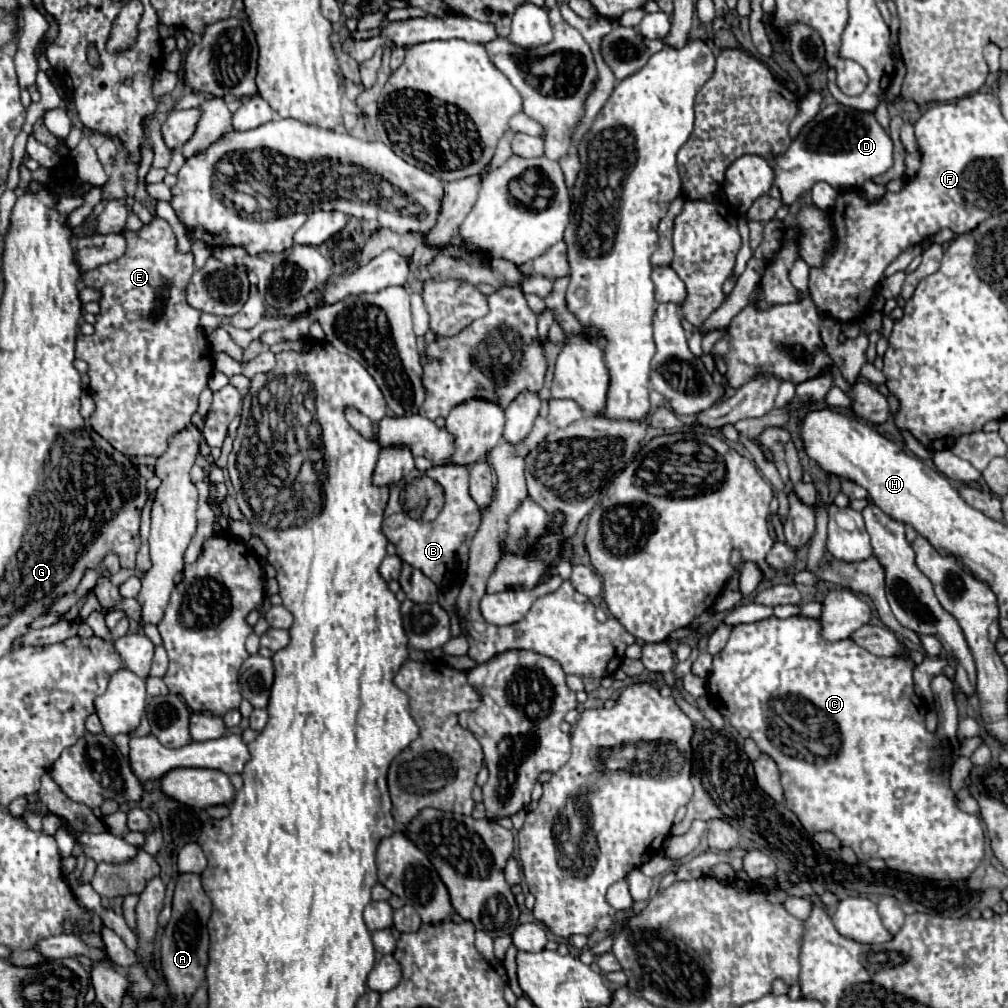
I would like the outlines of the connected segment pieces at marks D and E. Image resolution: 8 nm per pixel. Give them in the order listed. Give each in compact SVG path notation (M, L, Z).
M840 103L826 105L790 147L774 157L774 185L780 189L782 203L792 205L818 181L828 183L836 191L858 189L864 181L886 173L892 167L892 141L878 125L874 113L856 111Z
M154 217L138 231L124 229L122 235L128 243L126 253L82 275L86 287L100 291L100 313L96 315L94 333L90 337L76 337L76 357L88 363L90 395L96 403L96 411L90 417L92 429L124 455L160 457L166 451L168 437L186 427L196 413L198 395L214 371L214 353L200 329L202 311L190 307L186 301L186 287L194 275L192 253L180 255L176 251L176 237L160 217Z

